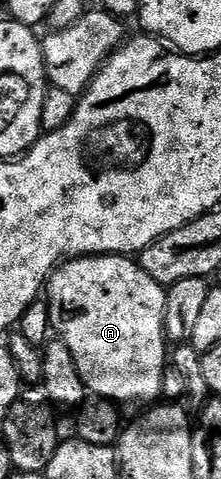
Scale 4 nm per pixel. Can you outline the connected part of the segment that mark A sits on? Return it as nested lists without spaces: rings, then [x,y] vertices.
[[[124,254],[69,258],[49,276],[46,303],[52,332],[74,354],[78,374],[91,395],[111,400],[117,406],[148,406],[161,399],[160,386],[170,360],[170,344],[164,335],[166,288],[154,282],[135,259]]]

